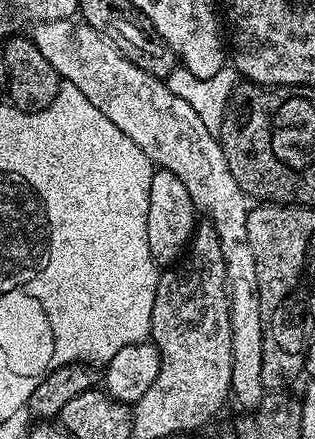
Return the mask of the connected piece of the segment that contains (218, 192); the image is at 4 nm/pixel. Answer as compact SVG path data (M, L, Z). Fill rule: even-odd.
M74 19L34 25L37 50L48 59L60 81L77 86L121 134L125 134L149 158L156 169L172 172L181 178L196 213L217 230L221 258L225 258L229 330L231 331L231 396L241 407L254 410L262 402L265 389L261 378L263 327L261 326L261 290L257 286L257 261L249 246L247 214L249 198L229 174L219 137L205 128L196 110L173 94L158 76L145 74L109 38L97 34L88 24Z

